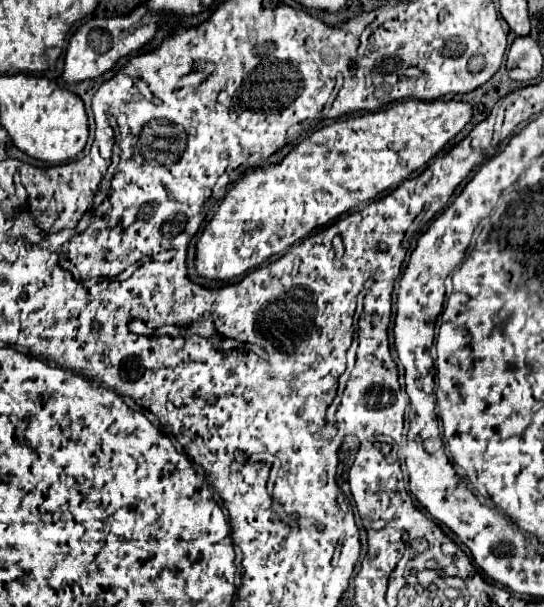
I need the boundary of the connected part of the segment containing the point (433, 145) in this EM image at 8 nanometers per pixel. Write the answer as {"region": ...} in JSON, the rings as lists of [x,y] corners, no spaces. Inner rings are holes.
{"region":[[[403,100],[391,108],[335,120],[329,126],[313,130],[279,164],[261,166],[249,172],[227,192],[217,214],[205,226],[197,242],[197,272],[209,280],[231,280],[263,264],[267,258],[283,254],[311,230],[325,226],[355,206],[377,198],[389,188],[399,186],[409,178],[409,174],[423,168],[437,152],[441,152],[443,146],[471,120],[471,114],[473,110],[467,102]]]}

